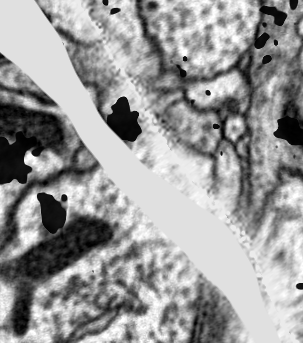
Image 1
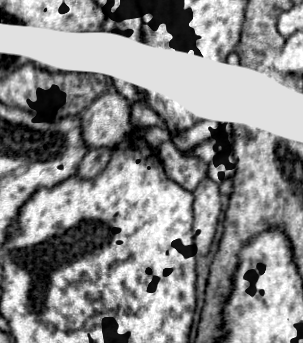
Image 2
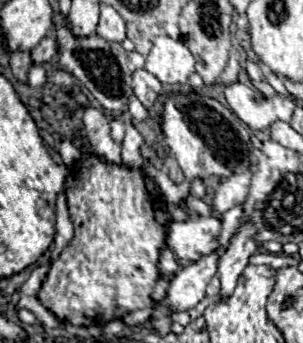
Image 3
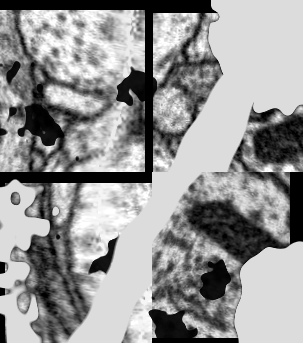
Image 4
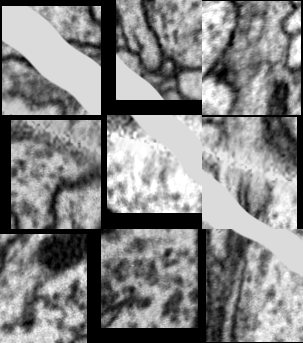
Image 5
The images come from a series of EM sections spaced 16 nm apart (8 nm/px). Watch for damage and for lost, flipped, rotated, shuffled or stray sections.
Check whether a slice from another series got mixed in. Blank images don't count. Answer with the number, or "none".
3

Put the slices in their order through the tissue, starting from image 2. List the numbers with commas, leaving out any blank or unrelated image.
2, 4, 1, 5

